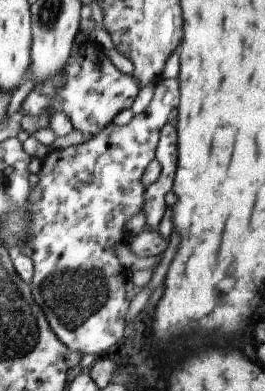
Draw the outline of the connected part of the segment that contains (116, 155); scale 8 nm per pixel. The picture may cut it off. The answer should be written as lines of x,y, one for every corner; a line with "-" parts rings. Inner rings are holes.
161,79
156,83
154,96
151,99
146,110
138,115
135,115
129,124
118,126
111,123
108,127
100,130
95,136
91,136
86,142
65,149
52,149
47,153
43,160
41,160
41,168
37,176
39,182
36,186
31,188
28,194
28,204
31,205
30,225
28,226
28,233
24,234
26,241
27,255
31,257
34,264
34,273
30,282
32,288
33,298
40,306
45,318
50,324
51,330
55,336
72,352
81,352
82,354
95,354
98,356
105,355
117,348
123,337
123,330
127,326
127,312
129,312
130,300
127,299
127,286
130,287
130,272
126,269
119,258
115,255
115,247
119,243
124,243
124,235
127,233
125,230
125,222
129,218
133,218
135,214
143,211
145,202
146,188
142,185
142,176
149,163
156,158
156,148
159,142
161,129
168,123
172,113
178,108
180,103
180,84
177,79

